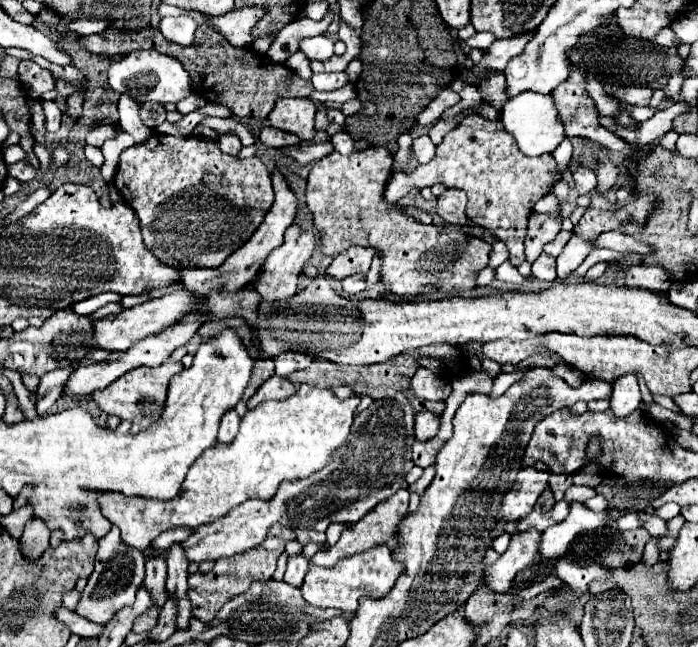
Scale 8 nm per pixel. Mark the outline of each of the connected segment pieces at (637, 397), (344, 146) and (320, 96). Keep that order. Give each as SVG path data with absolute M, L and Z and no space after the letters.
M625 374L613 382L611 394L611 410L615 416L627 416L629 412L637 410L641 404L641 392L635 374Z
M343 130L343 132L337 132L337 134L333 134L331 136L331 144L335 144L335 150L339 152L339 154L351 154L351 152L355 152L355 148L353 148L353 138Z
M349 83L339 90L334 90L331 92L319 92L315 90L308 97L324 103L337 102L343 104L350 99L357 98L357 92L355 92L354 84Z

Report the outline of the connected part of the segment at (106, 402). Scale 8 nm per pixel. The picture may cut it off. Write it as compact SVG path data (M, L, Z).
M167 358L161 366L155 366L155 368L147 368L147 366L135 368L131 372L127 372L125 376L121 376L119 380L115 380L113 384L109 384L107 388L97 390L93 396L95 404L107 414L115 414L121 420L131 420L139 428L147 428L151 422L159 420L163 406L165 406L169 380L171 380L171 376L179 374L181 370L183 370L183 364L175 362L171 358Z

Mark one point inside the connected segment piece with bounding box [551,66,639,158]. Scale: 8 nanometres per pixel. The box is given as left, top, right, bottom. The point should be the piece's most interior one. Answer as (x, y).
(577, 111)

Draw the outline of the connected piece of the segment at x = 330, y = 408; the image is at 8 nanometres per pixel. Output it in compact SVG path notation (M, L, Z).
M299 384L291 398L263 402L255 410L249 410L241 420L237 438L229 446L215 444L191 466L177 498L159 502L101 492L99 502L103 516L121 530L125 544L145 552L165 530L177 526L197 528L215 522L249 498L271 500L281 482L307 478L327 464L331 452L347 440L359 402L359 394L339 400L329 388Z

